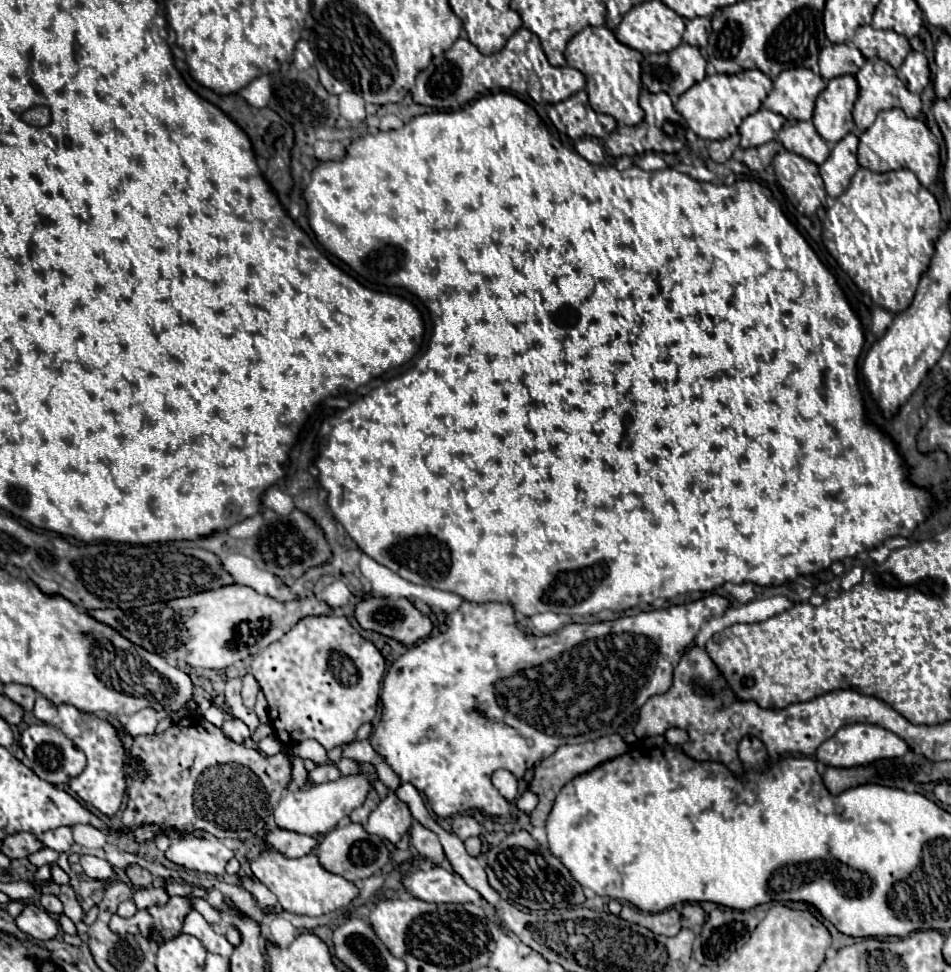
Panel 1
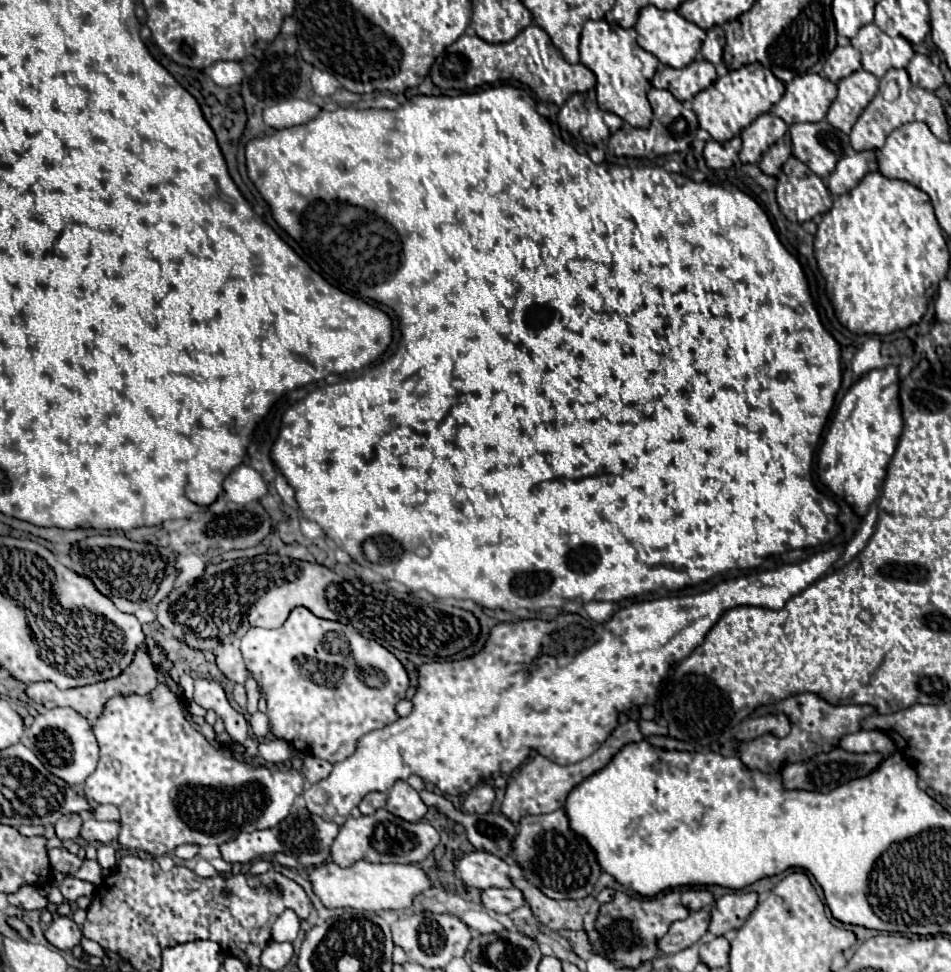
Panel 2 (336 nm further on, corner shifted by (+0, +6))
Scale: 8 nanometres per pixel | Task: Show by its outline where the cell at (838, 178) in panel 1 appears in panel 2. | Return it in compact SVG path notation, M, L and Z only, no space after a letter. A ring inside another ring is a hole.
M862 150L850 156L844 156L838 160L834 172L826 178L828 190L834 196L844 194L846 190L854 188L866 172L874 172L874 170L878 168L876 168L876 156L872 150Z

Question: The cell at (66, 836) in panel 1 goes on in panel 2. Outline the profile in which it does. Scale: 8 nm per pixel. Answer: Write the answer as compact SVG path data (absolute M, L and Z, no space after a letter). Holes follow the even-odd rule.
M86 818L80 828L80 838L86 842L110 844L112 840L118 838L118 830L120 830L118 822L100 822L94 818Z

